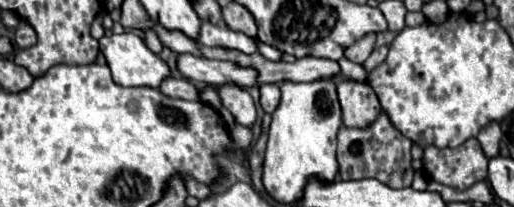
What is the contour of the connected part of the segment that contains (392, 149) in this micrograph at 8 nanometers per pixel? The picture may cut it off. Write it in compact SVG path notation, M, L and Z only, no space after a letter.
M383 112L379 120L363 130L359 128L339 128L337 134L337 160L339 160L339 178L341 180L363 180L375 178L393 188L407 188L413 182L413 166L411 166L411 146L413 142L403 136Z

